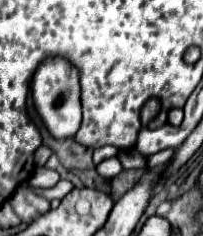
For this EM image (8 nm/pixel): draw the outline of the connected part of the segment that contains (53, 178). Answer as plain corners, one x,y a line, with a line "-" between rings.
37,167
33,171
33,175
27,179
27,183
31,187
53,187
59,181
59,173
51,171
47,167

